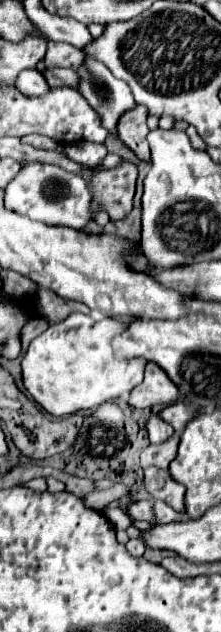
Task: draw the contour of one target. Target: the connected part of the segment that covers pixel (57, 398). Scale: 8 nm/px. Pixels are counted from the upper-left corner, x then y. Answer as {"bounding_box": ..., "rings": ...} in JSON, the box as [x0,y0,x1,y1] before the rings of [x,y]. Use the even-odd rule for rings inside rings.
{"bounding_box":[21,313,145,417],"rings":[[[73,313],[61,323],[49,325],[45,333],[35,337],[21,361],[21,375],[23,375],[23,385],[31,393],[31,397],[53,417],[61,415],[71,415],[81,409],[93,409],[109,399],[117,399],[127,395],[135,385],[141,383],[143,379],[143,369],[145,361],[143,359],[115,359],[113,349],[111,349],[111,339],[121,333],[125,323],[119,319],[105,317],[101,321],[91,319],[89,315],[83,313]]]}

